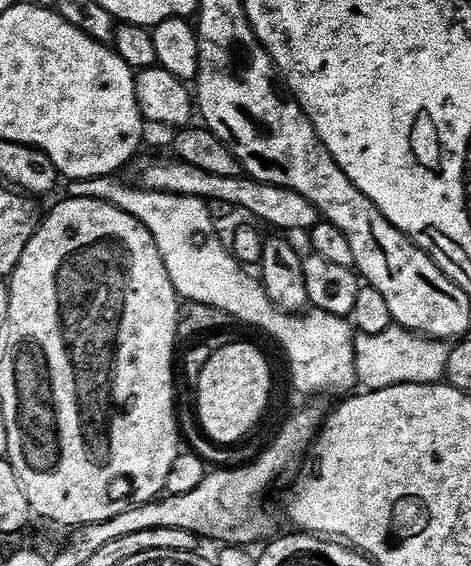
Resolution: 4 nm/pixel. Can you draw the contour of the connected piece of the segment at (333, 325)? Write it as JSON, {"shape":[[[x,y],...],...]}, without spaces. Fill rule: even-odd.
{"shape":[[[115,175],[93,176],[90,181],[91,195],[98,200],[105,200],[122,210],[126,210],[154,238],[158,246],[158,254],[162,254],[162,262],[166,266],[166,274],[170,274],[170,282],[174,286],[177,297],[194,302],[206,302],[218,310],[226,310],[233,321],[241,320],[244,324],[253,324],[261,328],[268,336],[273,336],[280,343],[284,356],[288,359],[288,372],[292,375],[292,384],[300,392],[340,392],[349,391],[351,384],[357,383],[354,370],[354,328],[345,317],[323,312],[321,308],[312,308],[303,314],[289,314],[276,308],[274,302],[267,297],[266,290],[255,275],[252,276],[247,267],[241,264],[231,251],[220,241],[216,228],[212,225],[212,212],[207,203],[199,196],[179,196],[169,192],[150,192],[126,184],[119,184]]]}

